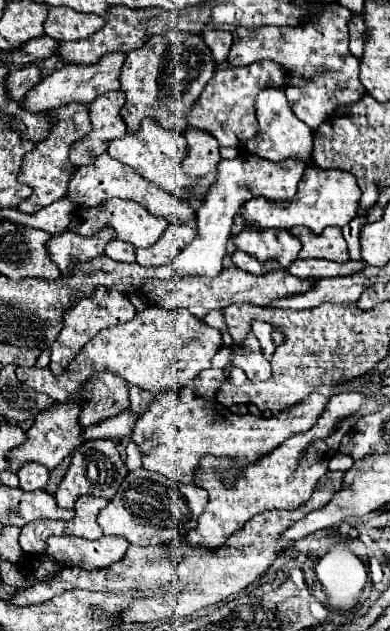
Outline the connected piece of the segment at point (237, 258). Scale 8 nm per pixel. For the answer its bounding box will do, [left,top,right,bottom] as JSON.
[232,251,280,273]

